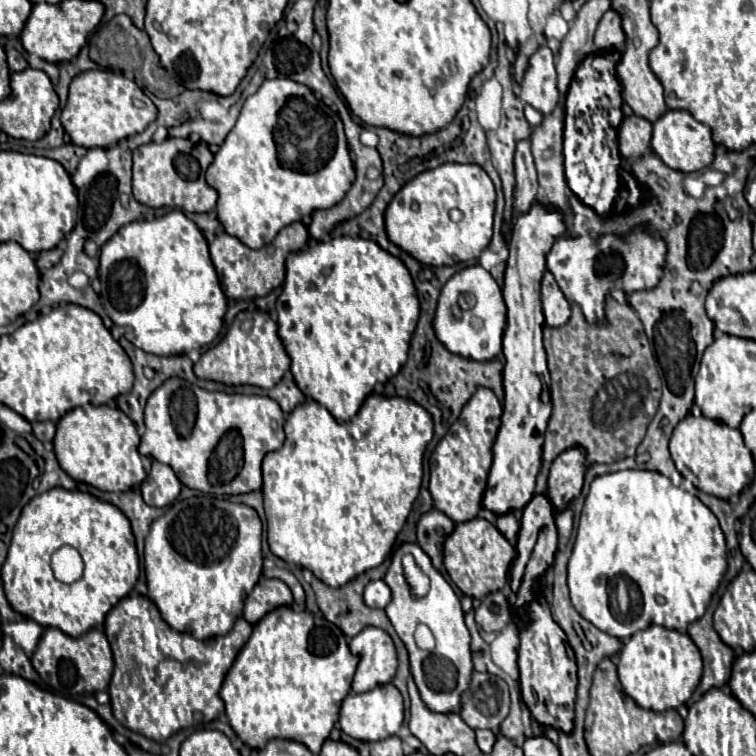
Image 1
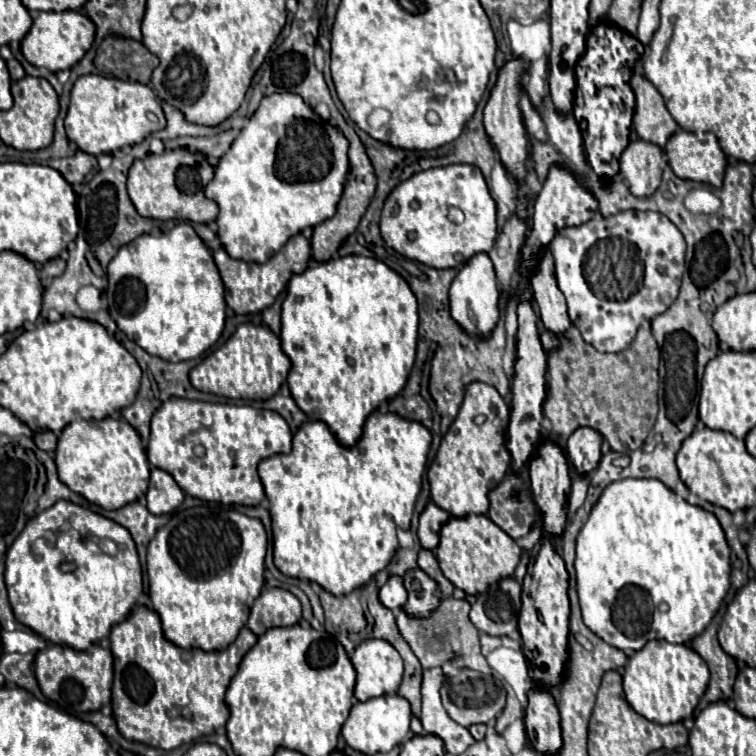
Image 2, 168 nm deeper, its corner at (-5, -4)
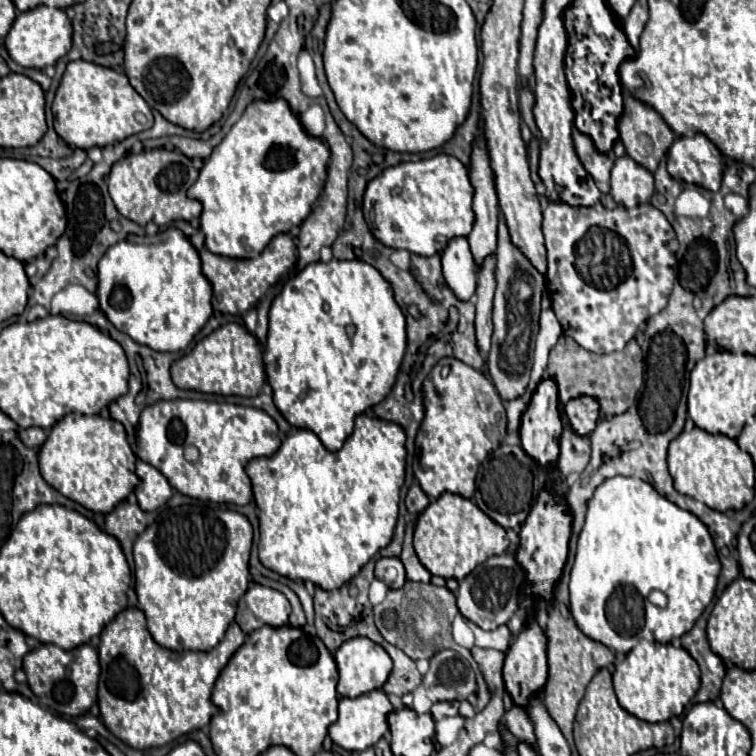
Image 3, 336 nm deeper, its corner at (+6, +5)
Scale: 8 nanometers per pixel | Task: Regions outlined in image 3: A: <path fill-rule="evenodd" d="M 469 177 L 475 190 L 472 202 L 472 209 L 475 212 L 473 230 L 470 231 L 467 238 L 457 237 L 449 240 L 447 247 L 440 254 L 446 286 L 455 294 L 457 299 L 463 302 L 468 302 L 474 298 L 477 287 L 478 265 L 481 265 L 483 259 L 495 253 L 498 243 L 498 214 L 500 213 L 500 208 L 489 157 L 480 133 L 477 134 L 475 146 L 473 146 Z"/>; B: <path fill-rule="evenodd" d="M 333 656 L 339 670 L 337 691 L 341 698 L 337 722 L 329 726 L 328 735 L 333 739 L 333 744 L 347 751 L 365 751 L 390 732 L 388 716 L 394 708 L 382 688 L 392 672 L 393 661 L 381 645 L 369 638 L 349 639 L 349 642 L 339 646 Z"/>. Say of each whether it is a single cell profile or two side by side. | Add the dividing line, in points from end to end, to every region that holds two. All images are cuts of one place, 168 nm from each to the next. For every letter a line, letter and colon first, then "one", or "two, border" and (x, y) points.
A: two, border (466, 238), (472, 258), (477, 266)
B: two, border (381, 689), (377, 688), (354, 697), (341, 697)

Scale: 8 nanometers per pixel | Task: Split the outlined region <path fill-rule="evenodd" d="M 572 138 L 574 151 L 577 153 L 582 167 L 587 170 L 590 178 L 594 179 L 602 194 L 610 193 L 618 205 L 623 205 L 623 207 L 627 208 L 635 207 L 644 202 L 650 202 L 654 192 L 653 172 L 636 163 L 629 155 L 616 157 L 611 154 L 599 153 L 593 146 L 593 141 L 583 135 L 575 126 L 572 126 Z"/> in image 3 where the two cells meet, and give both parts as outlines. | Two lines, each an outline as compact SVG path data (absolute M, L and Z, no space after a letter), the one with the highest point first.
M572 126L574 151L581 161L582 167L587 170L590 178L594 179L602 194L610 193L610 172L613 168L613 155L601 154L593 146L593 141L586 137L575 126Z
M629 155L613 156L610 194L618 205L632 208L650 202L654 192L653 172L636 163Z

